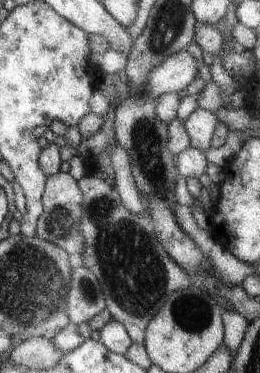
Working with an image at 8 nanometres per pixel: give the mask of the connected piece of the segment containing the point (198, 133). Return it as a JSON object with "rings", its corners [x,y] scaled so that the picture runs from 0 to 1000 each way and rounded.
{"rings":[[[754,292],[712,322],[712,349],[727,362],[735,391],[796,405],[812,391],[812,370],[827,357],[842,322],[827,300],[796,292]]]}

